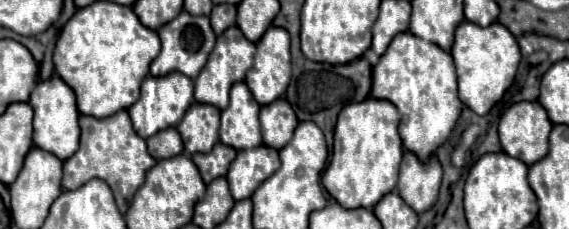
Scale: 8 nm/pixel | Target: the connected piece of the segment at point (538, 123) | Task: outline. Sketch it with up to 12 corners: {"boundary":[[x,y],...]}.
{"boundary":[[539,102],[501,116],[499,140],[531,166],[549,152],[553,124]]}

